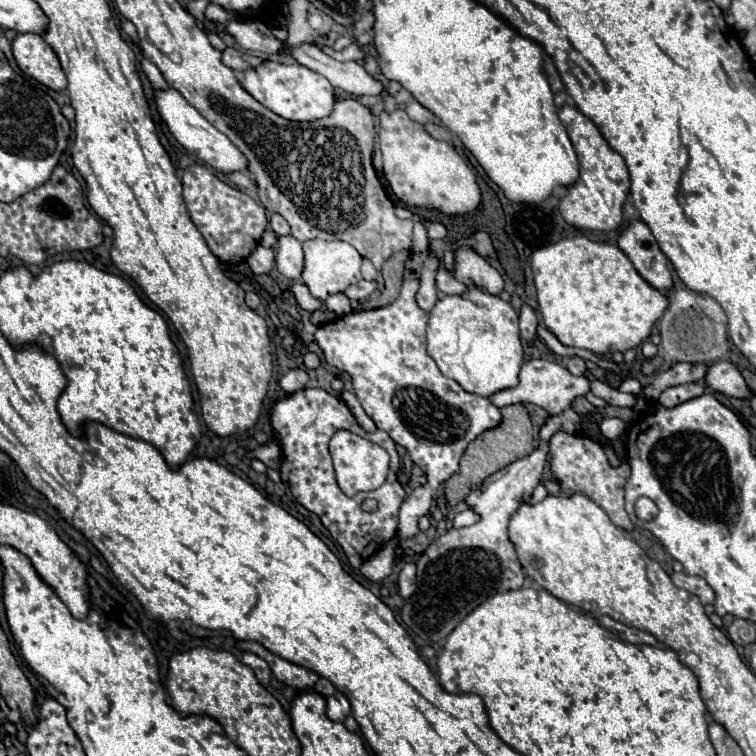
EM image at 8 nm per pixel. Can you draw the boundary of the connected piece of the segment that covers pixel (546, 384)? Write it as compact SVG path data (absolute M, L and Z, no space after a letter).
M528 360L522 364L520 368L520 382L514 388L506 388L506 390L498 390L492 396L488 396L488 400L498 406L510 406L510 404L536 404L542 406L548 414L558 414L562 410L566 410L572 400L576 396L584 396L590 390L590 382L584 376L572 376L564 366L556 364L556 362L548 362L548 360Z

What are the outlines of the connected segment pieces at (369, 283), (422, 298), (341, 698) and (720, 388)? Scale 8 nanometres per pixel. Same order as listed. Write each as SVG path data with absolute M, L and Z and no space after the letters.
M360 280L358 284L348 286L344 292L346 292L348 298L358 300L358 302L364 302L376 288L378 288L378 282L376 280Z
M430 254L424 262L422 268L422 276L420 276L420 288L416 292L416 302L424 312L430 312L430 308L436 304L438 294L436 294L436 284L434 284L434 276L436 276L436 268L438 268L438 260Z
M336 692L336 694L328 696L326 702L328 702L328 716L330 716L330 720L344 722L346 716L350 714L350 702L348 702L348 698L342 692Z
M714 362L714 364L710 364L710 370L706 374L706 382L716 392L732 396L732 398L750 400L754 396L750 386L746 384L744 376L740 374L740 370L730 362Z

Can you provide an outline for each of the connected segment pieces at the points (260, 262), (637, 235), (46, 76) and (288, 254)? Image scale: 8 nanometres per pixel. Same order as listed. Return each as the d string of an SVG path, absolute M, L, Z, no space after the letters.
M258 246L248 256L248 264L254 274L270 274L270 266L274 266L274 250L266 246Z
M632 220L618 236L620 250L630 258L638 274L658 290L668 290L672 278L668 272L668 258L658 248L650 228L642 220Z
M18 34L12 42L18 68L38 80L40 84L60 92L66 90L66 74L60 66L56 52L44 42L40 34Z
M292 236L278 238L278 248L276 248L278 272L290 280L300 280L302 278L302 264L304 264L302 244Z

